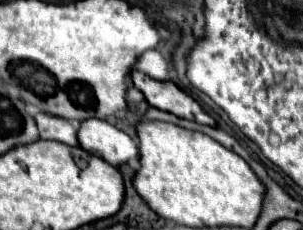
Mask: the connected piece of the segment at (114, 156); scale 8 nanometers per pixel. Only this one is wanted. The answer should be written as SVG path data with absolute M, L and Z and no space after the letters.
M87 119L81 123L77 137L81 149L105 159L115 167L129 163L131 159L139 159L137 143L109 121Z

